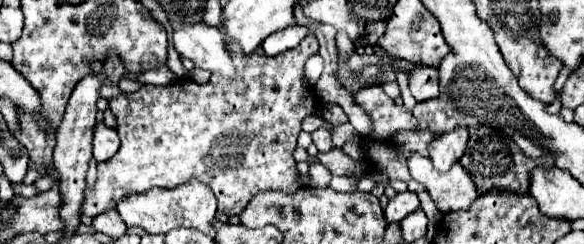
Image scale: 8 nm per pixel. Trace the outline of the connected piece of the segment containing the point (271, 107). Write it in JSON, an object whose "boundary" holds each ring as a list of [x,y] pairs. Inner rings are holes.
{"boundary":[[[309,33],[299,47],[277,57],[265,57],[261,47],[253,53],[241,53],[239,45],[227,41],[229,55],[233,57],[237,77],[233,85],[221,81],[221,77],[211,77],[205,85],[197,85],[191,79],[179,79],[165,87],[143,85],[135,93],[121,93],[109,99],[109,107],[117,117],[117,133],[121,137],[121,147],[105,163],[97,163],[97,183],[93,191],[85,193],[85,215],[95,217],[107,209],[115,207],[125,193],[145,193],[151,187],[173,189],[191,177],[205,181],[215,197],[217,207],[225,215],[241,213],[247,203],[261,191],[281,191],[297,193],[299,171],[293,159],[293,149],[297,147],[297,137],[301,133],[301,121],[315,113],[315,93],[305,83],[303,65],[313,55],[313,45],[319,48],[314,34]]]}

